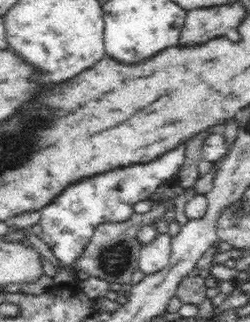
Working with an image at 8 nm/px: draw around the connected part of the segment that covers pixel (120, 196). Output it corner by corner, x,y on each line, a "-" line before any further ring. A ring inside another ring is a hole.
179,144
177,148
170,149
149,163
133,164
127,168
122,167
91,179
81,180
78,184
69,184
65,191
39,210
39,224
42,228
40,237
63,265
54,276
56,287
76,286
69,271
73,269
74,260
91,243
96,228
104,223
125,223
125,220
129,220
129,216
133,215
135,202
147,200
153,192
157,192
157,186
171,184
173,180
177,180
185,154
187,144

